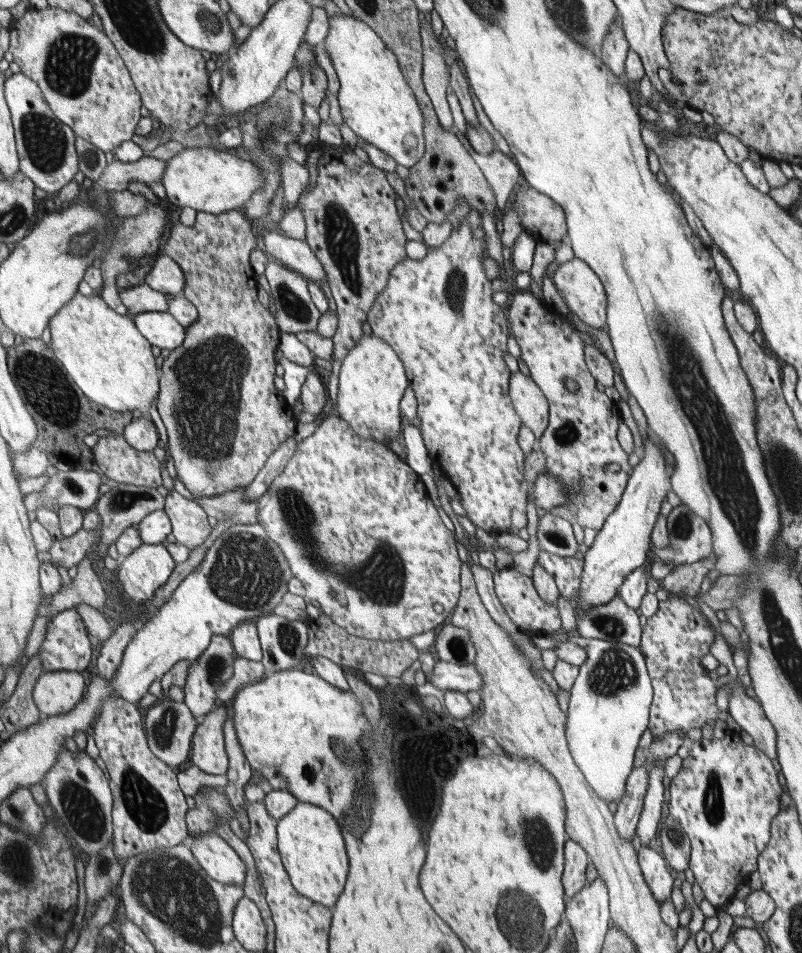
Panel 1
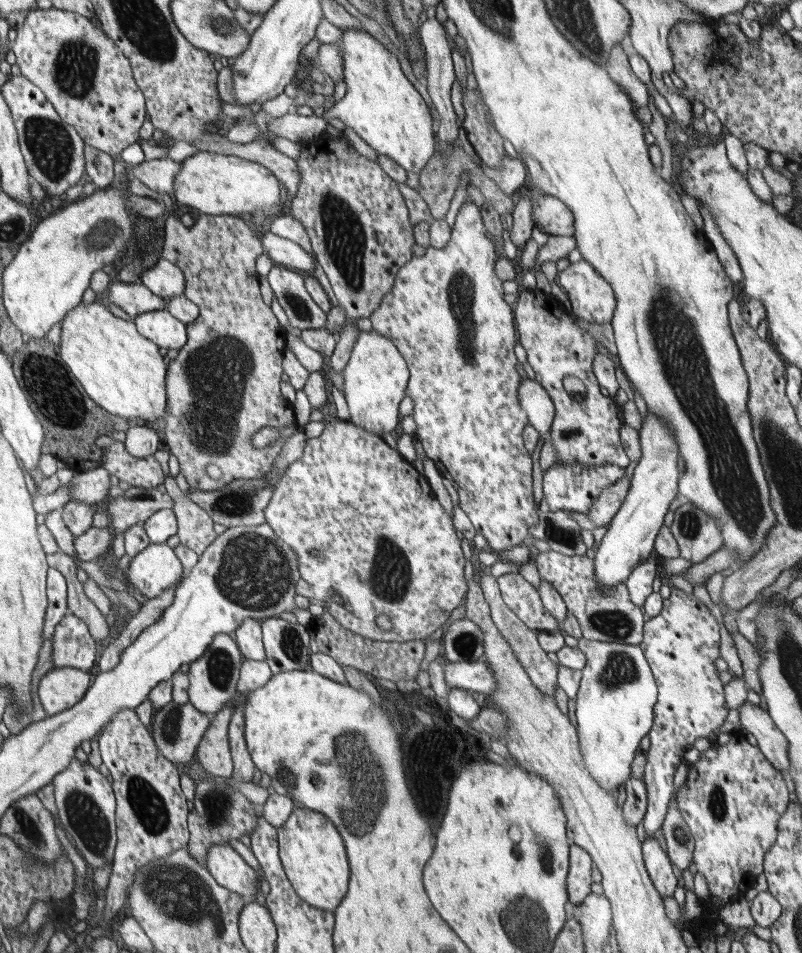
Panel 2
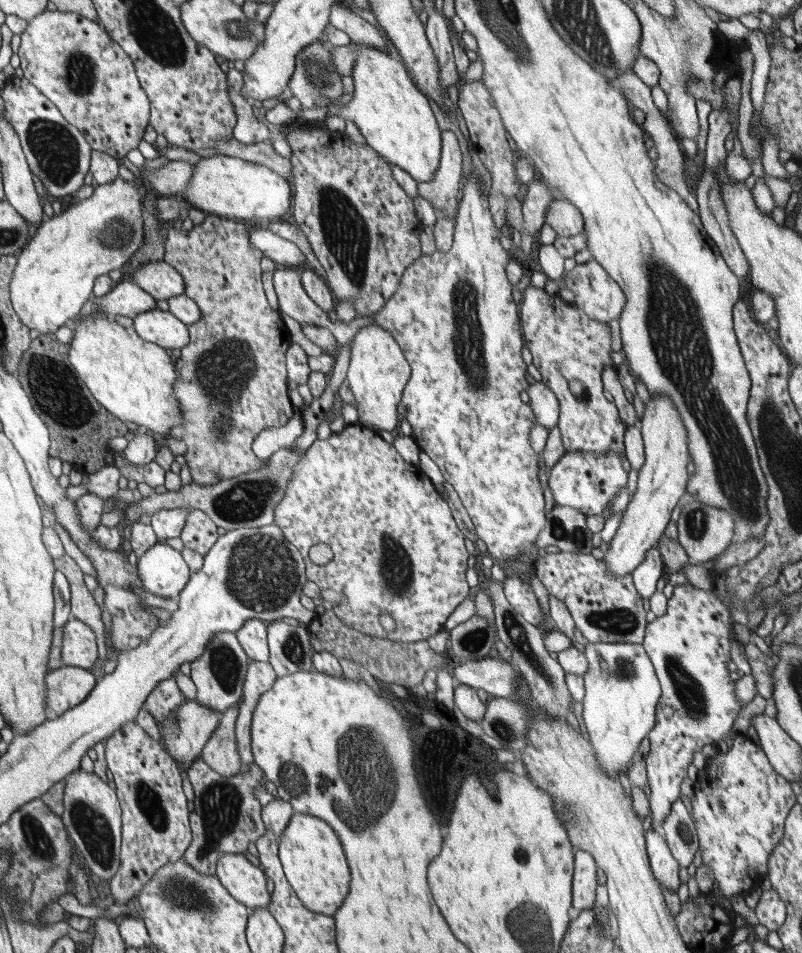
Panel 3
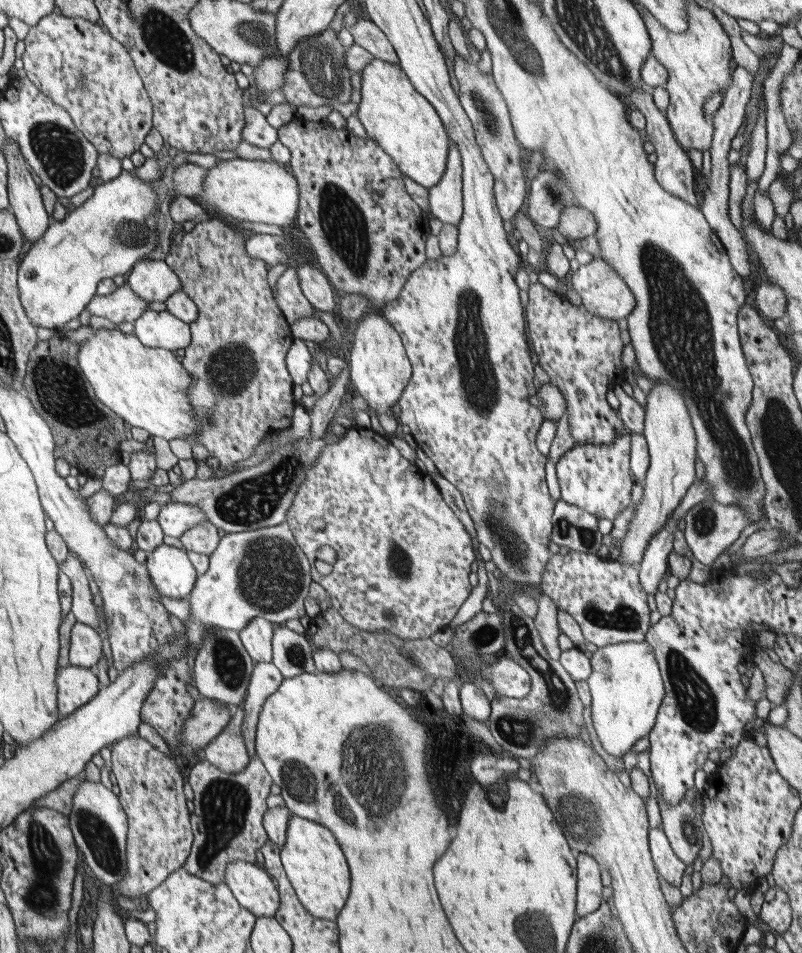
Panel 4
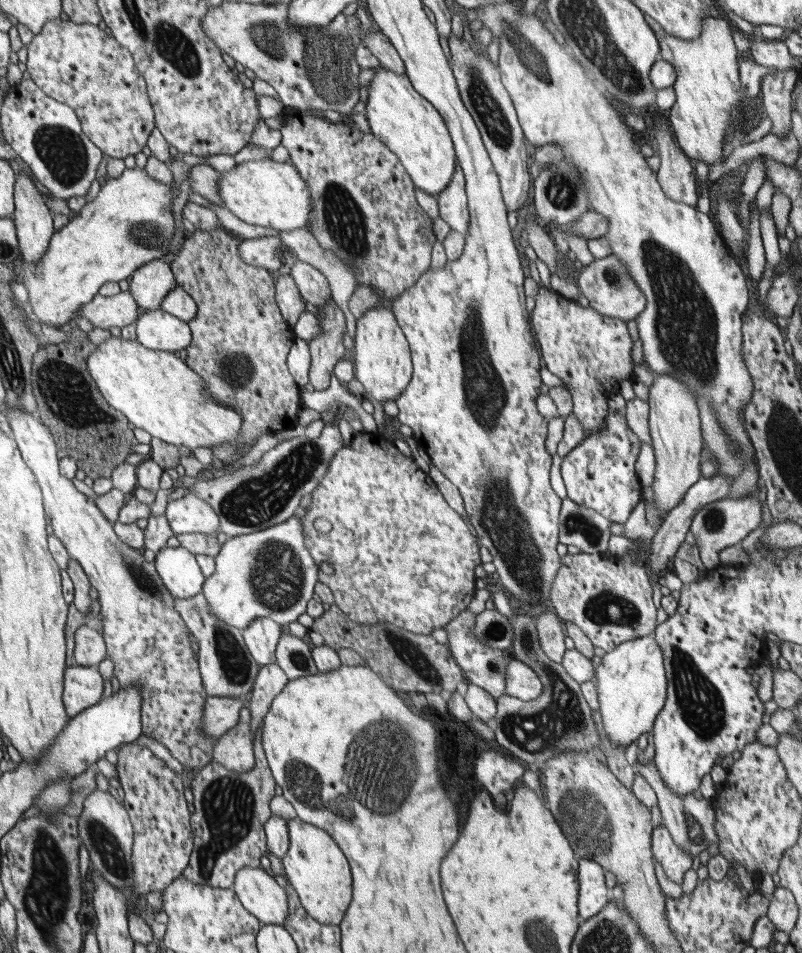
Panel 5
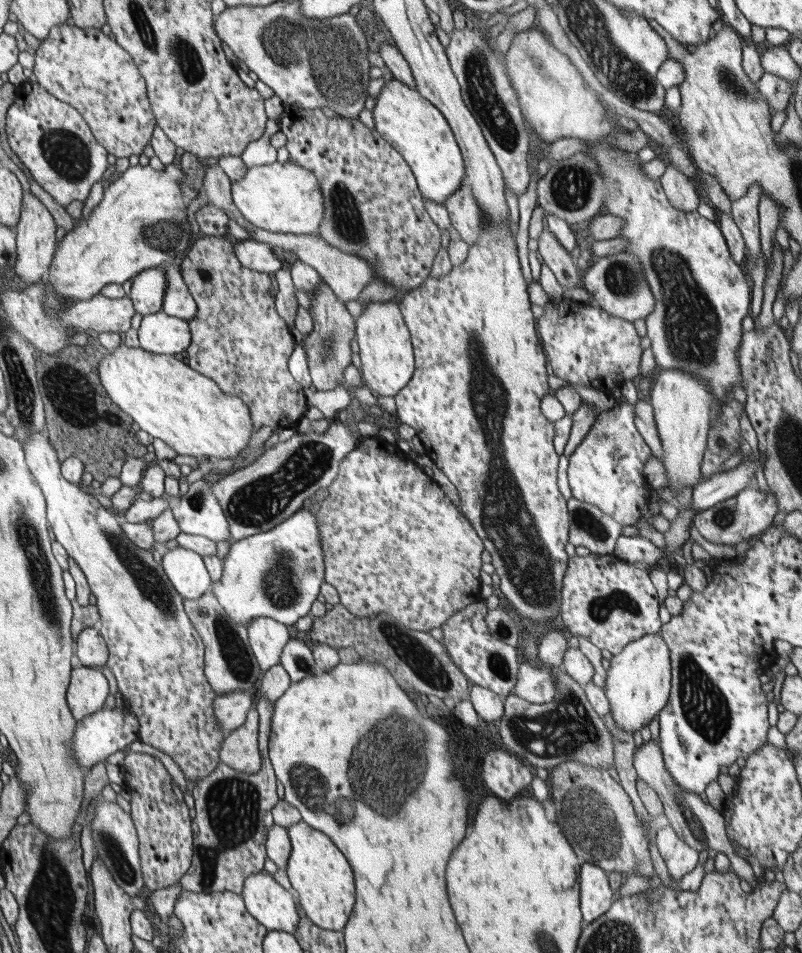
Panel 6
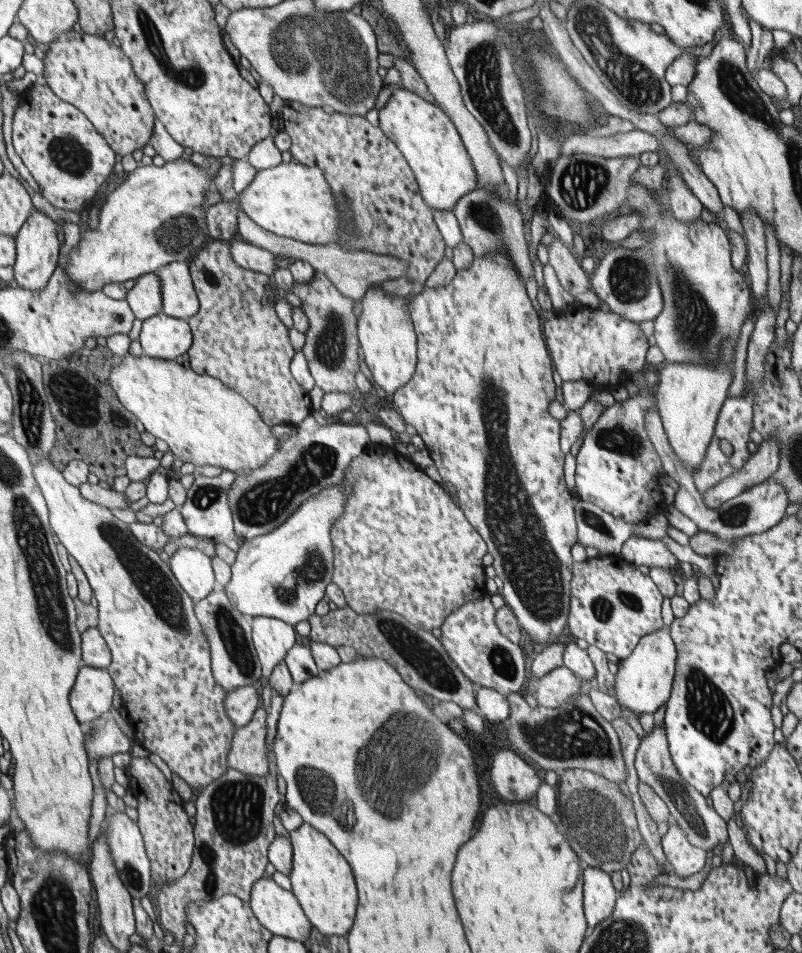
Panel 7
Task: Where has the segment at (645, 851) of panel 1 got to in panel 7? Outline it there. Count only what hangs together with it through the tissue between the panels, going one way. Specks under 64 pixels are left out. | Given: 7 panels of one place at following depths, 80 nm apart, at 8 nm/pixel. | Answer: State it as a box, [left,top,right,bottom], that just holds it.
[661,822,707,877]

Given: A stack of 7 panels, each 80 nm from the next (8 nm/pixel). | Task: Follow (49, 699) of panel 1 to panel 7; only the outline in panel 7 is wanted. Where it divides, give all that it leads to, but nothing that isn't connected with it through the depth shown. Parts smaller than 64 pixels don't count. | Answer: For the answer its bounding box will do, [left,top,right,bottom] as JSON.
[70,665,115,727]

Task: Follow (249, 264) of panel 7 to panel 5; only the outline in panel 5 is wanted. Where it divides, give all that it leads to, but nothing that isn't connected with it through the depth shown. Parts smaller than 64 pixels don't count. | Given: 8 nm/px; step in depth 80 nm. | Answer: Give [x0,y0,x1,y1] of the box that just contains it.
[241,236,282,270]

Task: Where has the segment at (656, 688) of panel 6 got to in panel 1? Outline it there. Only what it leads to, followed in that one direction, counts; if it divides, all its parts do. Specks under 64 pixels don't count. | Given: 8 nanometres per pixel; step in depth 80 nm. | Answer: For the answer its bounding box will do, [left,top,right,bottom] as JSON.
[567,632,653,802]

